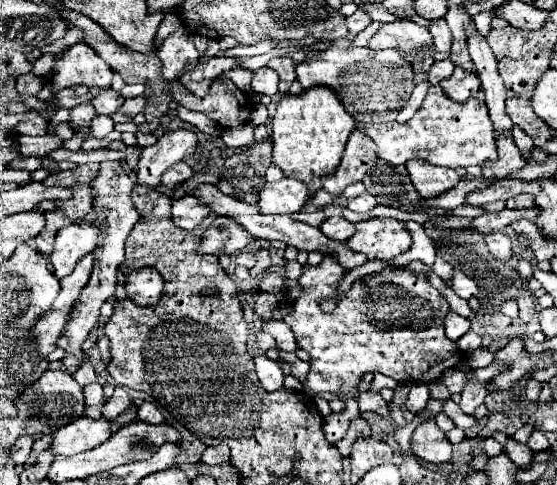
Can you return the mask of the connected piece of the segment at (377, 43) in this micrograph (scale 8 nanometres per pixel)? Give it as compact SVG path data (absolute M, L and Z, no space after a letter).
M399 19L383 25L369 41L369 49L399 49L409 59L413 73L427 73L435 63L435 47L429 31L413 21Z

